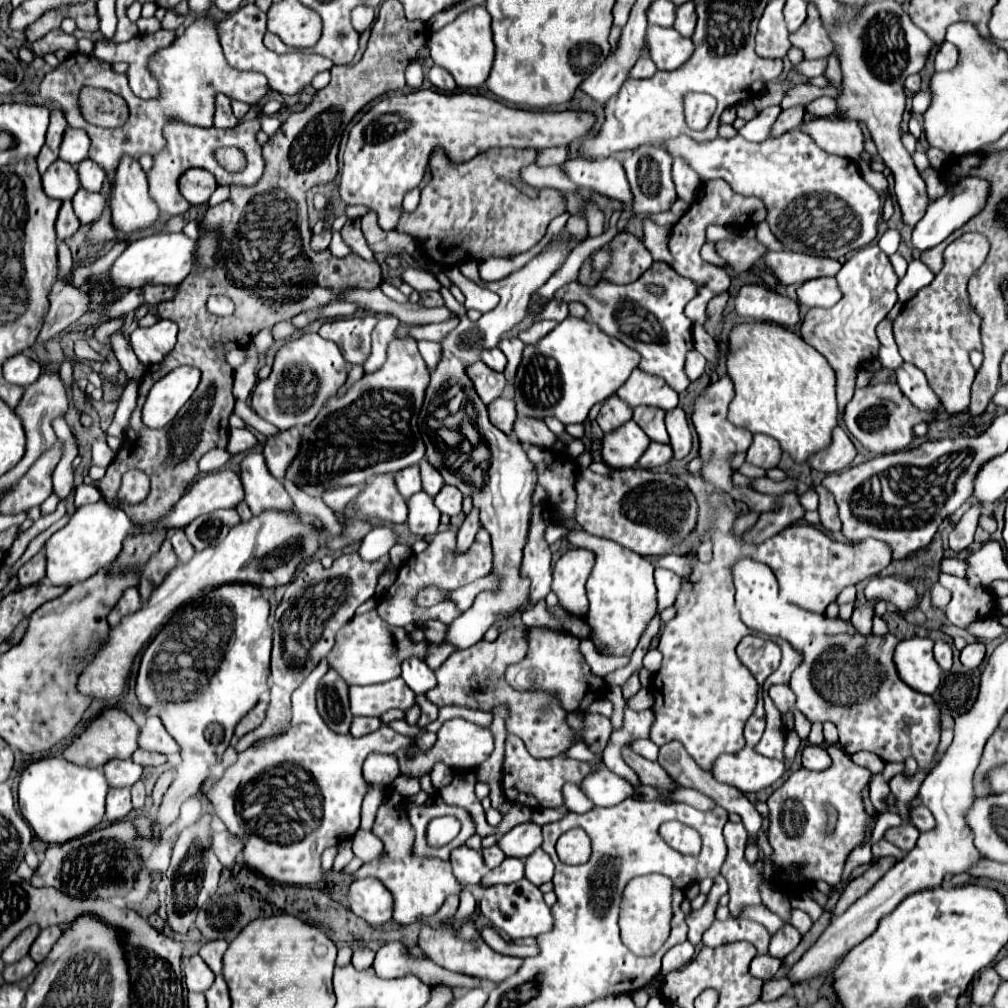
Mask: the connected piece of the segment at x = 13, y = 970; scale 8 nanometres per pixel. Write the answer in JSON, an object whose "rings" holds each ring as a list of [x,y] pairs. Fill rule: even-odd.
{"rings":[[[24,956],[24,960],[16,962],[16,966],[6,966],[4,968],[4,980],[6,982],[20,982],[26,976],[30,976],[34,968],[36,968],[36,962],[30,956]]]}

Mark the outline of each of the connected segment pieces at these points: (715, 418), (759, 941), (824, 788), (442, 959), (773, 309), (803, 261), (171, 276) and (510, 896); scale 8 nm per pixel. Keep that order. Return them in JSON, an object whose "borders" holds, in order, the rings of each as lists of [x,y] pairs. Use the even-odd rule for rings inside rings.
{"borders":[[[[728,376],[724,378],[718,378],[716,382],[712,382],[708,386],[708,390],[704,394],[700,394],[696,398],[696,404],[694,404],[694,416],[692,416],[692,422],[696,426],[696,432],[700,436],[700,456],[706,458],[706,466],[702,468],[702,478],[710,484],[714,484],[718,490],[730,494],[734,500],[740,500],[740,502],[746,502],[750,512],[756,512],[756,514],[762,514],[762,512],[772,512],[772,510],[778,510],[780,508],[780,502],[778,502],[778,496],[772,496],[772,494],[760,494],[760,492],[754,492],[754,490],[748,490],[748,488],[738,488],[732,484],[730,476],[732,476],[732,470],[730,470],[730,456],[736,454],[736,452],[742,452],[742,450],[748,450],[750,442],[752,442],[752,434],[744,428],[738,428],[734,426],[730,420],[728,420],[728,406],[734,398],[734,384]]],[[[728,918],[728,920],[714,920],[712,926],[704,932],[702,944],[708,948],[716,948],[722,944],[746,940],[754,944],[758,954],[768,954],[768,942],[770,934],[766,928],[754,920],[748,918]]],[[[828,746],[832,768],[824,772],[796,770],[788,776],[788,780],[768,798],[768,834],[770,846],[774,854],[766,856],[778,868],[776,886],[786,894],[804,892],[810,882],[824,880],[830,886],[836,886],[846,856],[866,840],[866,828],[874,822],[874,818],[864,808],[862,790],[870,780],[870,770],[856,766],[850,756],[840,750],[840,746]],[[828,806],[836,810],[836,828],[826,834],[828,824]],[[798,864],[798,868],[792,868]],[[792,888],[792,892],[790,892]]],[[[468,920],[466,924],[462,924],[458,928],[458,934],[454,934],[450,928],[430,928],[424,926],[420,932],[420,942],[418,942],[426,954],[430,956],[432,962],[436,962],[442,968],[448,968],[452,972],[460,972],[478,980],[490,980],[494,984],[500,984],[504,980],[508,980],[510,976],[514,976],[518,972],[518,968],[522,966],[522,958],[514,958],[514,956],[502,956],[494,950],[490,950],[490,946],[480,938],[480,934],[474,928],[474,922]]],[[[754,284],[740,288],[736,296],[736,312],[740,316],[760,322],[774,322],[784,328],[794,328],[800,324],[798,302]]],[[[792,250],[768,252],[766,266],[780,284],[804,284],[820,276],[836,276],[842,264],[832,258],[814,258]]],[[[178,232],[178,234],[152,234],[152,236],[146,236],[146,238],[140,238],[140,240],[134,240],[130,242],[130,246],[116,258],[110,274],[112,274],[112,280],[110,280],[110,286],[112,288],[140,288],[144,284],[180,284],[194,268],[196,260],[198,260],[198,238],[188,238],[186,234]]],[[[522,878],[520,882],[514,882],[514,884],[494,884],[494,886],[490,886],[484,892],[484,898],[480,902],[480,910],[498,930],[502,930],[510,938],[536,936],[536,934],[552,930],[552,926],[554,926],[552,910],[544,902],[540,888],[526,878]]]]}

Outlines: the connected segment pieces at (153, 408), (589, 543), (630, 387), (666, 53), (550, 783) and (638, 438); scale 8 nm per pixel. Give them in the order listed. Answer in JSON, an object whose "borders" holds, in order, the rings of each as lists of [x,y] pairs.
{"borders":[[[[180,366],[160,378],[144,404],[142,420],[150,428],[166,426],[176,412],[190,400],[200,382],[200,370],[192,366]]],[[[570,530],[568,540],[580,548],[586,548],[596,554],[594,570],[586,582],[586,592],[590,600],[590,610],[586,622],[592,628],[590,640],[600,648],[604,656],[632,656],[648,622],[658,612],[656,584],[654,584],[654,566],[646,558],[624,550],[624,546],[584,534],[582,530]]],[[[638,368],[630,374],[628,382],[616,394],[630,408],[654,406],[662,410],[674,410],[678,406],[678,394],[660,376],[644,374]]],[[[650,26],[646,32],[646,40],[650,44],[650,58],[654,60],[658,70],[676,70],[694,52],[692,40],[684,38],[674,28]]],[[[508,734],[508,738],[506,738],[502,788],[504,788],[506,800],[512,802],[512,804],[526,804],[528,806],[528,798],[532,798],[534,806],[560,808],[562,806],[562,786],[566,782],[580,784],[584,774],[588,774],[588,766],[584,766],[584,762],[568,758],[566,750],[562,754],[550,758],[550,760],[536,760],[528,754],[528,750],[524,748],[520,738],[516,738],[512,734]]],[[[630,420],[620,430],[614,430],[612,434],[604,436],[602,458],[614,470],[632,468],[638,464],[648,444],[650,438],[642,432],[642,428],[634,420]]]]}

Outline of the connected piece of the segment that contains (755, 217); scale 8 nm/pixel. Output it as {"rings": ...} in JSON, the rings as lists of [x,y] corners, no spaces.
{"rings":[[[708,180],[702,184],[694,204],[690,206],[690,210],[678,220],[678,224],[672,228],[672,238],[670,238],[670,252],[674,256],[674,264],[672,268],[684,276],[690,278],[698,284],[698,294],[696,294],[696,302],[688,304],[688,318],[694,324],[704,324],[706,318],[706,306],[708,302],[726,292],[730,288],[730,276],[726,274],[724,268],[708,264],[700,258],[700,248],[706,242],[704,230],[710,224],[734,224],[734,226],[756,226],[758,222],[762,222],[766,218],[766,210],[764,204],[760,202],[760,198],[752,198],[752,196],[742,196],[738,192],[734,192],[728,182],[724,180]]]}

